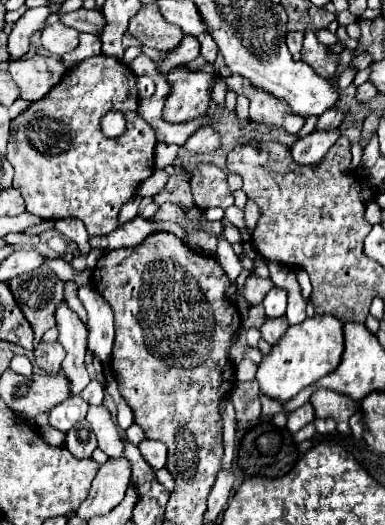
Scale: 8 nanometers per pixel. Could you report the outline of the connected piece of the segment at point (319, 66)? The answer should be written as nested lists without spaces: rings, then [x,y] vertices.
[[[308,29],[306,37],[304,37],[304,45],[302,45],[302,61],[310,61],[312,69],[322,75],[322,77],[332,77],[334,69],[338,65],[338,55],[328,53],[328,49],[318,43],[316,39],[316,31]]]

